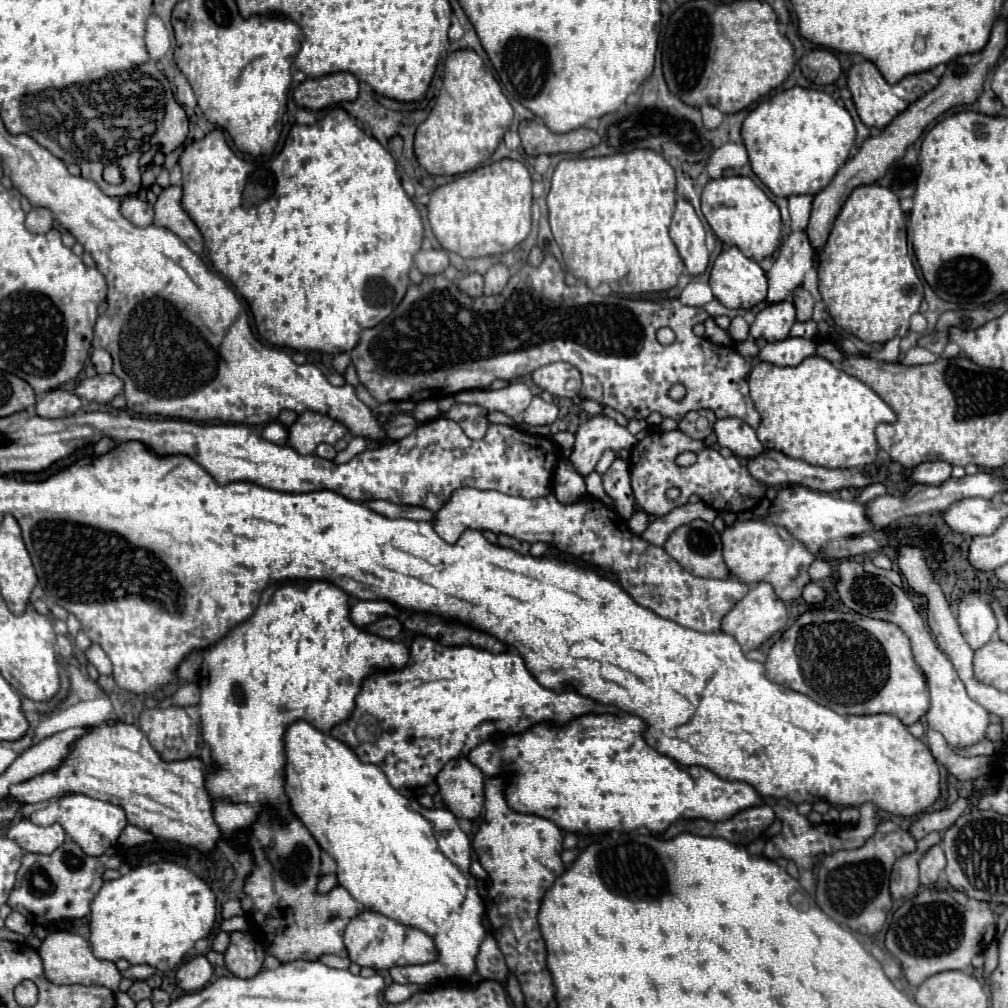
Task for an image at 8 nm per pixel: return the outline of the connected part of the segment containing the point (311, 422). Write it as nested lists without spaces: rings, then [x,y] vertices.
[[[303,412],[287,430],[287,444],[299,454],[313,454],[321,442],[335,444],[345,434],[347,428],[341,422],[317,412]]]

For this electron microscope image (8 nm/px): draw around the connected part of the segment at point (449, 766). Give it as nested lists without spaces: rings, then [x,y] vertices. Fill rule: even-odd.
[[[467,758],[447,762],[437,776],[439,794],[457,818],[475,820],[483,808],[485,774]]]

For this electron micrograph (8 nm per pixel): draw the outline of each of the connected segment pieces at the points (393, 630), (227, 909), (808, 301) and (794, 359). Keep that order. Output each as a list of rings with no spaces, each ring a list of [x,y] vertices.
[[[381,618],[381,620],[373,622],[373,624],[369,624],[365,630],[371,632],[371,634],[377,634],[381,638],[391,640],[391,638],[397,638],[403,632],[403,626],[401,626],[401,622],[397,618]]]
[[[231,900],[231,902],[225,902],[221,906],[221,916],[223,918],[231,918],[231,916],[243,916],[243,910],[239,906],[239,900]]]
[[[797,288],[793,292],[793,304],[795,304],[795,310],[797,310],[797,322],[807,322],[811,318],[811,312],[813,312],[813,296],[803,290],[803,288]]]
[[[785,338],[781,342],[761,344],[759,360],[775,366],[797,366],[815,354],[815,342],[805,338]]]

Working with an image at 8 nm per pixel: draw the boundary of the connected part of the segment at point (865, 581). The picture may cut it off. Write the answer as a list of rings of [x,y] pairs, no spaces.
[[[843,560],[837,566],[835,590],[839,594],[841,604],[847,606],[849,610],[853,610],[861,616],[867,616],[867,618],[891,622],[907,634],[907,638],[911,640],[913,658],[915,658],[917,666],[923,670],[927,684],[929,684],[931,706],[925,714],[927,726],[941,732],[951,746],[971,746],[971,744],[981,742],[985,738],[985,730],[989,726],[989,712],[981,704],[977,704],[975,700],[969,698],[965,684],[957,676],[957,672],[955,672],[953,664],[949,662],[949,658],[945,656],[945,652],[937,646],[935,638],[931,636],[923,616],[919,614],[919,610],[917,610],[915,602],[909,598],[909,594],[903,588],[895,586],[885,576],[867,574],[863,570],[863,564],[855,562],[855,560]]]

